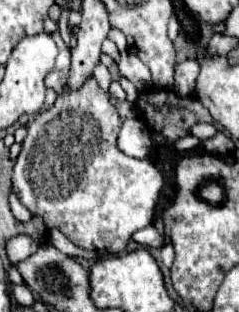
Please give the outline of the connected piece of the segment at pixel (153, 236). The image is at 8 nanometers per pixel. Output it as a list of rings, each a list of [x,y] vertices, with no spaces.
[[[147,226],[147,228],[139,230],[139,232],[135,232],[135,234],[133,234],[133,240],[135,240],[137,244],[149,246],[149,248],[151,248],[151,246],[153,246],[153,248],[161,248],[163,242],[165,242],[163,234],[161,234],[155,226]]]

